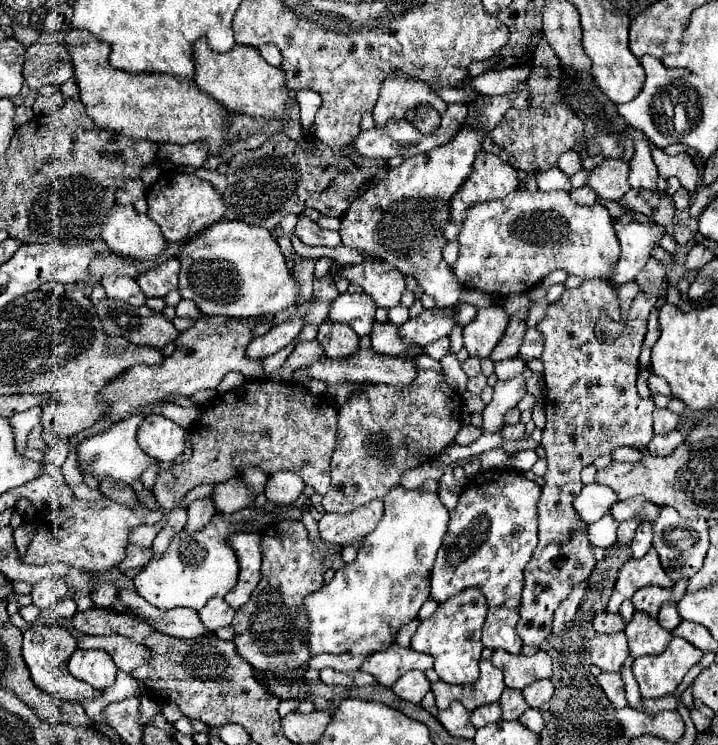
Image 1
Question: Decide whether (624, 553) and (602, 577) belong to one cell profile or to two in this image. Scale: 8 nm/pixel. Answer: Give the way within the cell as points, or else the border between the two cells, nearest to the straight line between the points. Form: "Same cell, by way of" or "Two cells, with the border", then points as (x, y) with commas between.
Same cell, by way of (618, 562), (601, 570)

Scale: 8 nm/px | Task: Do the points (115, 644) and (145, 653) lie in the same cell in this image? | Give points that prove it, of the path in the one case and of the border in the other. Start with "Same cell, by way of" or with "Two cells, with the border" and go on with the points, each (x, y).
Same cell, by way of (128, 651)

